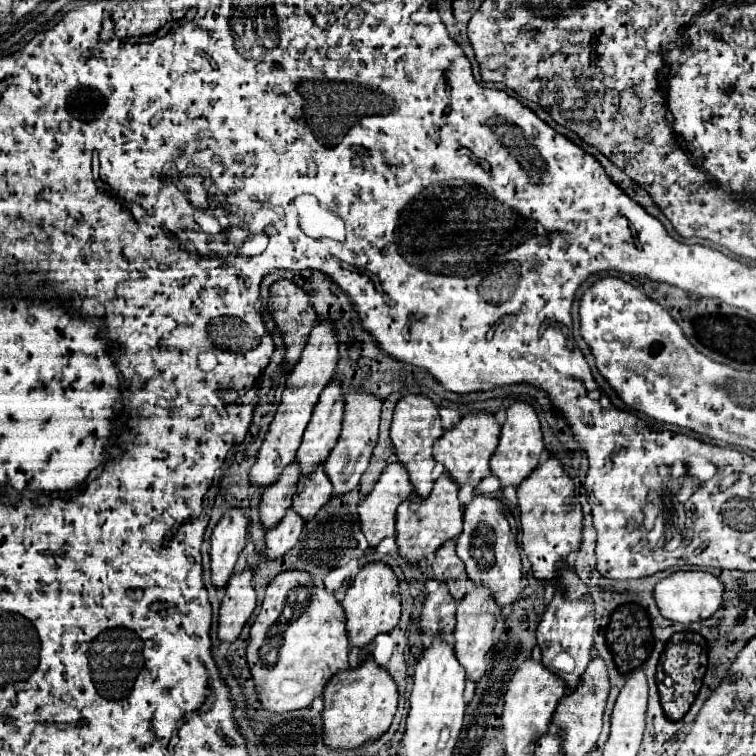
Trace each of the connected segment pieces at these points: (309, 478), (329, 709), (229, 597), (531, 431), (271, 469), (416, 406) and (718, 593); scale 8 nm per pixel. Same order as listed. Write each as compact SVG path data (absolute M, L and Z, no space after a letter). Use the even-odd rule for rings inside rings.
M325 462L317 464L311 474L305 474L299 480L297 492L293 496L293 508L301 514L301 518L313 518L325 504L325 500L329 500L331 492L333 486L329 482L329 476L325 474Z
M367 656L357 668L341 670L335 674L325 692L323 708L323 726L325 740L335 748L359 748L369 738L379 738L391 726L391 720L397 710L397 686L391 674L375 662L373 656Z
M245 568L235 572L227 584L227 592L219 610L219 638L225 642L233 642L243 624L249 620L257 606L255 588L253 588L253 570Z
M523 400L513 402L507 408L507 420L501 428L499 446L491 456L491 472L501 480L503 486L519 486L521 480L527 478L529 472L533 472L539 466L541 452L543 452L543 434L535 408Z
M331 318L327 320L321 320L309 334L309 340L305 344L305 350L303 350L303 356L299 360L299 364L295 366L295 370L289 374L287 378L287 388L283 392L283 398L281 398L281 404L277 408L277 414L271 422L271 428L265 436L265 442L257 454L257 462L255 466L251 468L249 476L251 476L251 482L259 484L261 488L275 482L277 476L281 474L283 466L287 466L293 458L295 458L295 452L301 444L301 434L311 418L311 412L319 400L319 394L321 390L329 384L329 380L333 378L335 374L335 368L337 368L337 362L339 362L339 344L337 344L337 332L335 332L335 324Z
M409 394L403 396L397 406L395 406L395 414L393 414L393 424L391 424L391 440L397 452L399 462L405 464L409 478L417 490L419 496L427 496L429 490L433 488L433 442L443 434L441 422L439 422L439 408L435 406L435 402L423 394Z
M701 570L675 572L667 578L663 578L655 586L655 602L665 618L689 624L689 622L699 622L699 620L713 616L715 610L721 606L723 592L725 592L725 588L723 588L721 580L709 572L701 572Z

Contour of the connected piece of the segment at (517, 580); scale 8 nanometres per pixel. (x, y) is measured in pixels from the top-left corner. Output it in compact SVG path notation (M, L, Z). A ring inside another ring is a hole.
M475 494L471 504L465 506L463 532L457 540L457 556L465 562L467 574L473 582L483 582L493 590L499 606L513 604L521 594L521 556L515 530L509 522L507 506L493 496Z

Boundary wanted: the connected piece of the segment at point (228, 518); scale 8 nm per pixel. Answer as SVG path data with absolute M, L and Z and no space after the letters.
M229 508L211 536L211 572L213 584L225 586L233 574L239 552L247 542L247 516L243 508Z

